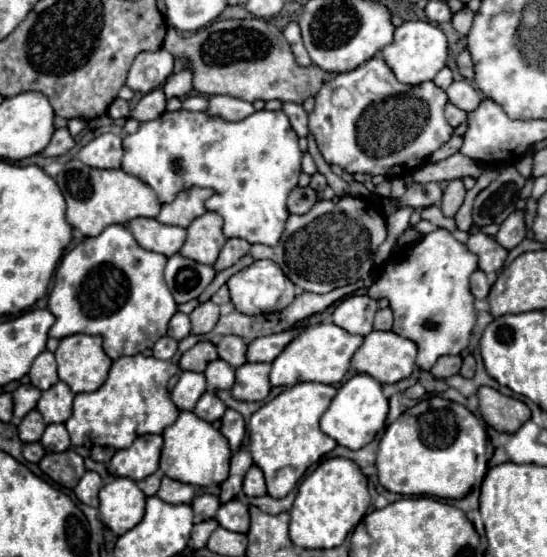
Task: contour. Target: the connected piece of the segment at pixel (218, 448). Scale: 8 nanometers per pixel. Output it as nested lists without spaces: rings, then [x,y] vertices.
[[[179,412],[177,420],[169,428],[165,428],[163,438],[165,444],[159,468],[163,470],[165,476],[203,488],[221,484],[225,476],[229,476],[231,450],[225,436],[221,436],[221,432],[215,430],[209,422],[193,416],[193,412]]]

